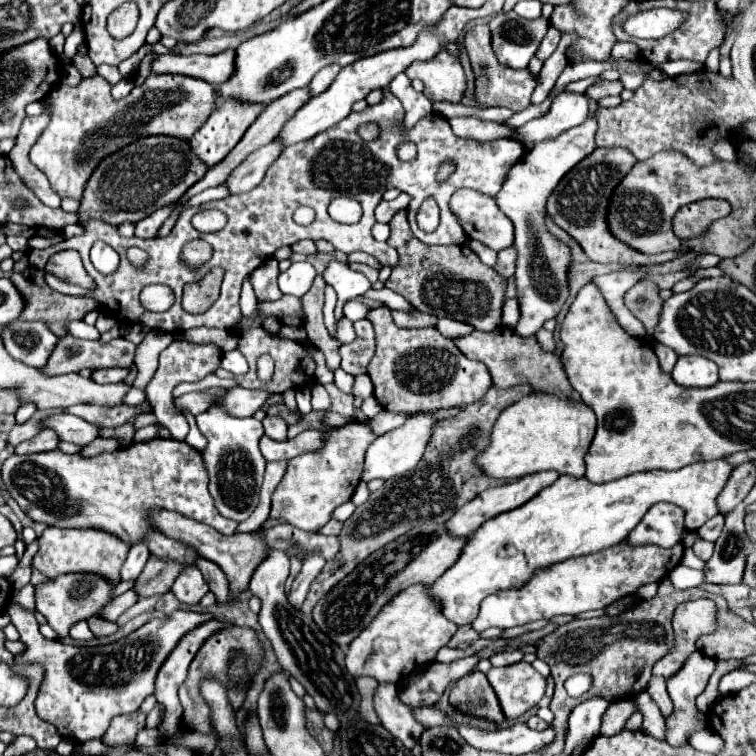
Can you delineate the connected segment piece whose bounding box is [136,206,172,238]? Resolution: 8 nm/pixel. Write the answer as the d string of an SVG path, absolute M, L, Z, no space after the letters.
M164 206L164 210L156 210L156 214L152 214L152 218L144 218L144 222L138 222L136 236L138 238L156 238L162 222L168 218L170 212L172 212L172 206Z

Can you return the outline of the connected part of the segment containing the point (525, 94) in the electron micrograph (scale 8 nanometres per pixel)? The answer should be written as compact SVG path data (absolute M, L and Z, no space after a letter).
M476 26L472 28L466 36L464 36L464 42L466 42L466 52L468 52L468 58L470 58L470 64L472 64L472 70L474 70L474 76L476 76L476 82L474 82L474 98L476 98L476 106L478 108L494 108L494 106L506 106L506 108L512 108L514 112L520 112L524 108L530 106L530 96L534 92L534 86L536 86L536 80L534 76L530 74L528 68L522 68L522 70L514 70L510 66L504 66L498 62L494 50L492 50L492 40L490 40L490 28L488 26Z

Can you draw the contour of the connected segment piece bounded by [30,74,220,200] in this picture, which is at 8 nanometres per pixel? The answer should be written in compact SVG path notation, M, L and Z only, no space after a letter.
M150 74L142 86L134 88L122 100L114 100L110 96L110 84L102 76L84 78L80 82L80 86L76 86L76 88L60 84L60 86L56 86L56 90L50 92L50 100L52 100L50 124L38 136L36 144L32 146L30 158L48 176L52 190L56 190L62 198L72 196L72 198L80 200L84 182L88 182L88 174L92 174L92 170L96 168L96 162L100 162L100 158L106 158L108 154L112 154L112 150L120 150L120 146L126 146L128 142L134 142L136 138L142 138L148 134L172 134L176 138L190 140L192 134L216 110L218 98L220 98L220 94L212 84L208 84L200 78L190 78L190 76L180 76L180 74Z

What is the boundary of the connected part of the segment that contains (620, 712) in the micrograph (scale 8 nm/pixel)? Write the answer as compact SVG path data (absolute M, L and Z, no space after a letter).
M618 700L612 702L604 716L602 716L602 726L600 726L600 736L614 736L624 728L624 722L630 718L630 714L636 712L632 700Z

